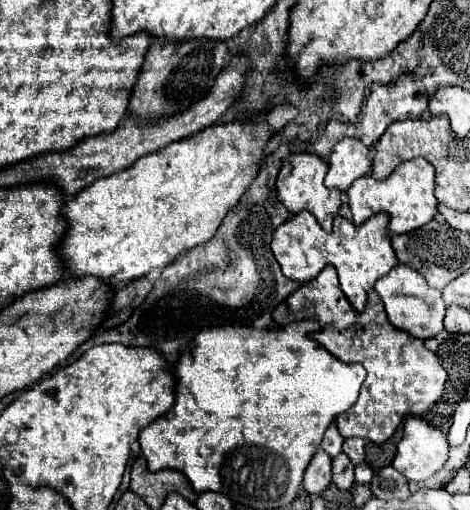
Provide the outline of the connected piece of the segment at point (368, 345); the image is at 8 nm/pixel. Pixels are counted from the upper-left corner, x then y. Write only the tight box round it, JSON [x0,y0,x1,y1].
[273,266,447,444]

